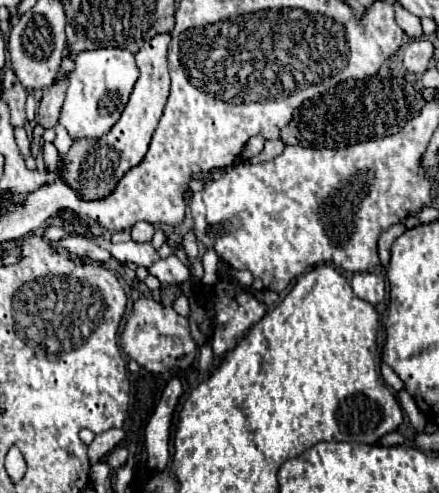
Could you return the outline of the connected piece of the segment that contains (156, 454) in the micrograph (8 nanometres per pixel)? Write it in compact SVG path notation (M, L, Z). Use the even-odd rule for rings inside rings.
M172 378L156 406L148 426L146 426L146 450L148 450L148 466L154 470L164 470L170 460L170 426L172 416L182 396L182 386L178 378Z

